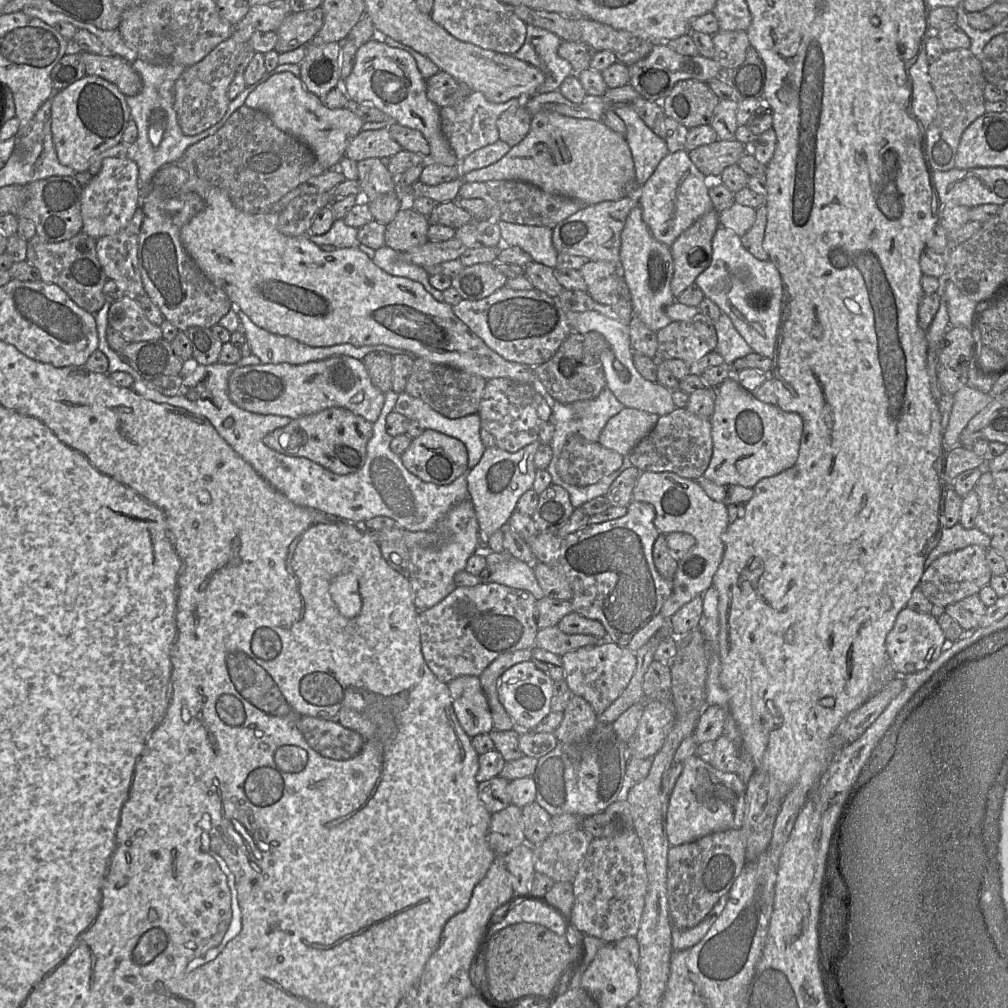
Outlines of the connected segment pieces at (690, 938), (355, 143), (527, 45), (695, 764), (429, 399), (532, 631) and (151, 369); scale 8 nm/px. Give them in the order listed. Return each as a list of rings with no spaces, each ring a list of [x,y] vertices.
[[[728,895],[722,896],[697,926],[690,929],[679,929],[672,926],[671,940],[673,951],[686,950],[696,945],[722,913],[728,898]]]
[[[387,128],[361,130],[347,146],[345,157],[358,162],[367,158],[390,158],[401,150]]]
[[[527,24],[523,46],[513,56],[540,69],[545,76],[538,93],[559,91],[562,82],[575,75],[572,65],[558,54],[563,40],[554,33]]]
[[[696,754],[685,759],[668,799],[666,836],[670,846],[693,842],[711,833],[742,828],[745,794],[746,785],[736,773],[717,770]]]
[[[414,357],[404,391],[419,398],[443,416],[456,419],[478,413],[486,381],[481,376],[434,363],[422,357]]]
[[[495,582],[456,587],[435,606],[418,611],[421,651],[434,675],[448,683],[459,676],[479,677],[501,655],[535,647],[537,599],[526,590]]]
[[[164,338],[129,342],[119,355],[145,381],[179,375],[183,367],[183,361],[174,354],[170,342]]]

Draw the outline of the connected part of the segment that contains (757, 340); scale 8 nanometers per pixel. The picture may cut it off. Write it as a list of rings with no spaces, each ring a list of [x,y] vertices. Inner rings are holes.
[[[720,226],[712,239],[711,264],[697,276],[695,284],[730,317],[754,352],[773,358],[784,289],[781,275],[771,260],[758,260],[745,249],[733,230]]]

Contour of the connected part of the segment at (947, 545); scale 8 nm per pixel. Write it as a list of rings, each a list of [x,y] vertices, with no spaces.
[[[959,522],[953,527],[945,527],[942,530],[940,541],[929,553],[929,560],[932,562],[943,554],[954,552],[971,545],[979,545],[985,549],[989,549],[991,537],[984,534],[976,527],[966,529]]]

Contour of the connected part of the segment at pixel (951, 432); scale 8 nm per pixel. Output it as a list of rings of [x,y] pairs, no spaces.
[[[968,385],[960,388],[953,395],[953,407],[943,439],[948,449],[960,445],[960,435],[968,422],[987,405],[995,396],[983,393]]]

